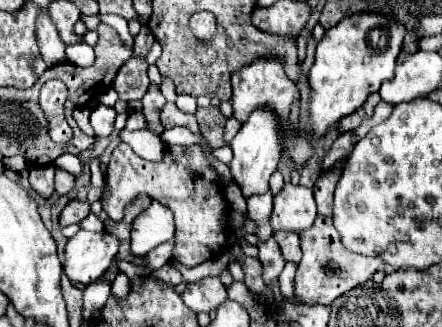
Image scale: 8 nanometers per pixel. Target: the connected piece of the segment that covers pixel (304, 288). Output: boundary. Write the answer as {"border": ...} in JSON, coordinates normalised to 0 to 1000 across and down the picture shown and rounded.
{"border":[[[787,474],[765,505],[756,505],[747,523],[738,523],[719,541],[719,554],[710,566],[719,664],[701,700],[679,713],[679,749],[683,749],[688,786],[674,804],[665,896],[674,896],[674,908],[688,914],[688,927],[697,927],[697,933],[710,933],[710,927],[747,933],[769,902],[778,902],[792,884],[842,853],[842,841],[869,817],[869,798],[860,786],[824,786],[814,774],[783,761],[769,743],[765,706],[751,688],[751,596],[756,596],[756,572],[774,535],[774,511],[783,492],[787,492]]]}

